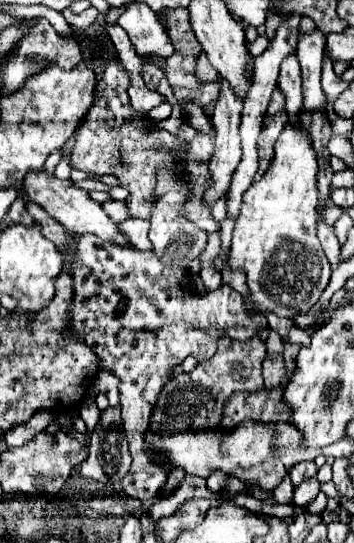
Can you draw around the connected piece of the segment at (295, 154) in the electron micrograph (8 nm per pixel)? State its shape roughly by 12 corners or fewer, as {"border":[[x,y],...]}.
{"border":[[287,123],[243,195],[231,269],[249,313],[295,317],[331,265],[317,239],[319,165]]}

